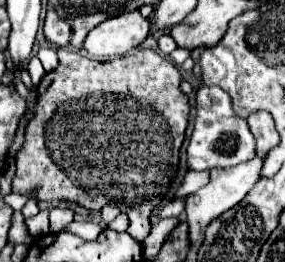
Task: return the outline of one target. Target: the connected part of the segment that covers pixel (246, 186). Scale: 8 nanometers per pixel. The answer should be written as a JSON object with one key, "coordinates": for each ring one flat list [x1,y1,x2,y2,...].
{"coordinates":[[254,157,252,161,242,163,242,165,236,165,236,167,210,169,210,183,206,187,198,189,194,195,188,195,188,199,186,199,186,221,190,225,190,239,192,239,192,243,196,243,198,237,204,235,204,229,206,229,206,225,212,219,216,219,226,209,238,205,244,199,244,195,260,179,260,167,262,167,262,159,260,157]]}

